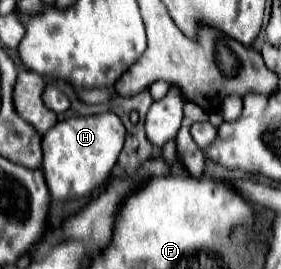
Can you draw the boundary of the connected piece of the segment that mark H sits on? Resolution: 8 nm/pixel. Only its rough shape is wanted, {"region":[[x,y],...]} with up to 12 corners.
{"region":[[113,112],[73,116],[43,136],[55,200],[109,178],[125,126]]}

